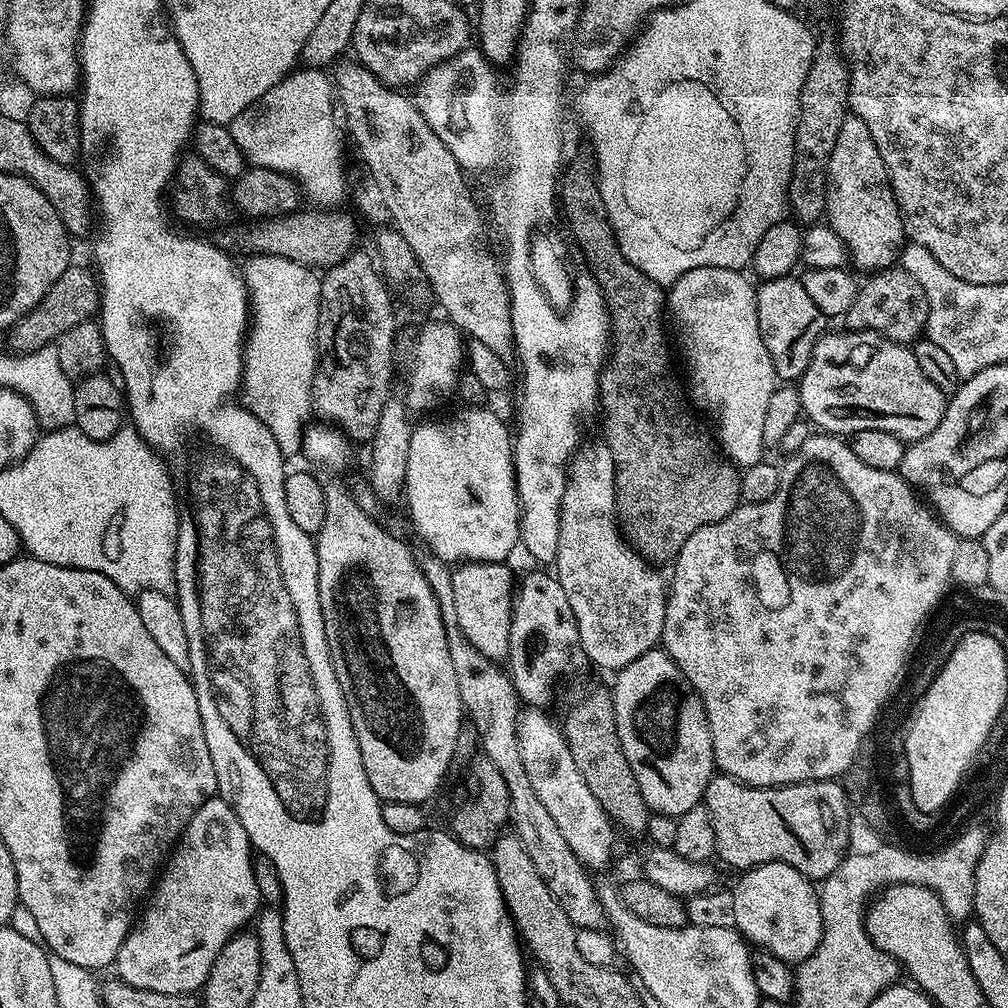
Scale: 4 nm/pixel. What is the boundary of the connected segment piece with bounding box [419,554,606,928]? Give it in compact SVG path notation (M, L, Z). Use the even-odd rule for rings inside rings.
M431 554L421 555L419 561L426 582L430 582L430 590L434 590L442 622L446 625L446 646L450 646L450 662L454 662L454 678L458 678L458 694L462 698L467 719L480 735L480 744L484 747L481 748L483 755L490 762L494 762L502 779L506 781L510 798L508 818L511 831L520 839L526 854L530 854L538 874L542 874L542 882L550 886L550 894L558 898L558 906L566 910L566 918L570 918L570 922L577 928L604 928L604 907L596 893L593 877L588 877L591 875L584 863L576 857L574 850L570 850L570 845L566 843L562 830L558 830L554 818L546 810L546 805L538 799L538 794L534 794L534 786L530 786L530 778L526 775L526 766L522 766L522 754L516 733L516 721L520 718L522 704L509 673L497 661L474 650L474 646L470 646L458 627L458 610L454 610L452 568Z

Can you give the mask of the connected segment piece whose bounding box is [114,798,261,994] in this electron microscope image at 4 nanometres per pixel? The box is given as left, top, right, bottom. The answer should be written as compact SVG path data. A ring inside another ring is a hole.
M213 798L205 802L190 818L190 822L184 827L183 832L180 833L180 839L176 841L170 859L163 865L162 871L159 873L158 879L151 889L150 899L143 905L138 919L133 923L132 929L128 932L128 937L122 942L122 950L118 950L116 955L114 965L115 975L138 990L154 990L158 994L199 993L210 974L210 966L214 966L214 958L218 958L222 946L226 946L228 939L235 936L238 930L243 929L247 925L244 923L248 919L249 923L261 911L260 884L256 881L256 868L252 865L252 856L254 857L254 849L248 842L246 830L242 830L242 822L238 822L238 814L234 814L234 810L225 800Z

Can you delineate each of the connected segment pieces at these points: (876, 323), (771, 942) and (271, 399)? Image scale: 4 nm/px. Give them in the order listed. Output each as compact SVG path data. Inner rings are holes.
M903 266L882 268L871 273L868 280L856 289L856 297L850 306L847 327L857 332L877 332L887 340L911 345L925 335L928 326L928 299L926 290Z
M786 862L758 864L755 868L741 871L739 876L740 881L734 886L731 885L730 891L734 898L735 929L745 941L753 945L756 943L757 949L774 954L793 966L814 955L823 932L817 885L798 870L794 870L794 866L786 866Z
M256 254L249 260L252 261L246 266L243 265L242 268L244 284L248 288L250 297L250 339L244 346L244 375L242 377L242 396L244 392L244 397L242 397L242 403L249 412L254 413L267 426L270 434L274 434L274 442L278 442L282 455L286 458L292 458L295 452L297 455L301 451L304 430L309 423L310 413L312 412L312 383L316 373L316 358L318 355L316 351L316 331L318 330L318 314L320 313L321 277L306 265L295 264L293 260L287 260L281 256L262 256Z

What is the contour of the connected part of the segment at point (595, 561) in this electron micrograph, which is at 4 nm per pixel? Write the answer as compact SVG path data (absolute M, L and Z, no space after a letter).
M597 442L586 445L584 449L581 447L570 461L568 481L560 503L560 533L554 575L562 590L566 590L570 610L574 610L578 638L589 665L619 670L660 644L668 597L665 577L663 580L655 571L659 572L622 535L616 511L616 463L607 444Z

